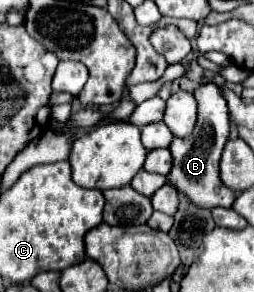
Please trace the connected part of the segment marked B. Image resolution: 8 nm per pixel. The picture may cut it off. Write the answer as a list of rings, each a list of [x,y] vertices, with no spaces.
[[[204,83],[194,91],[194,99],[198,103],[198,123],[194,131],[184,137],[184,139],[174,139],[170,145],[172,157],[174,157],[174,167],[166,175],[168,183],[174,185],[178,191],[186,193],[188,199],[194,205],[214,209],[214,207],[232,207],[236,193],[228,189],[220,181],[220,155],[224,149],[224,143],[228,141],[228,131],[230,131],[230,117],[228,117],[228,107],[226,99],[222,95],[222,89],[216,83]]]

